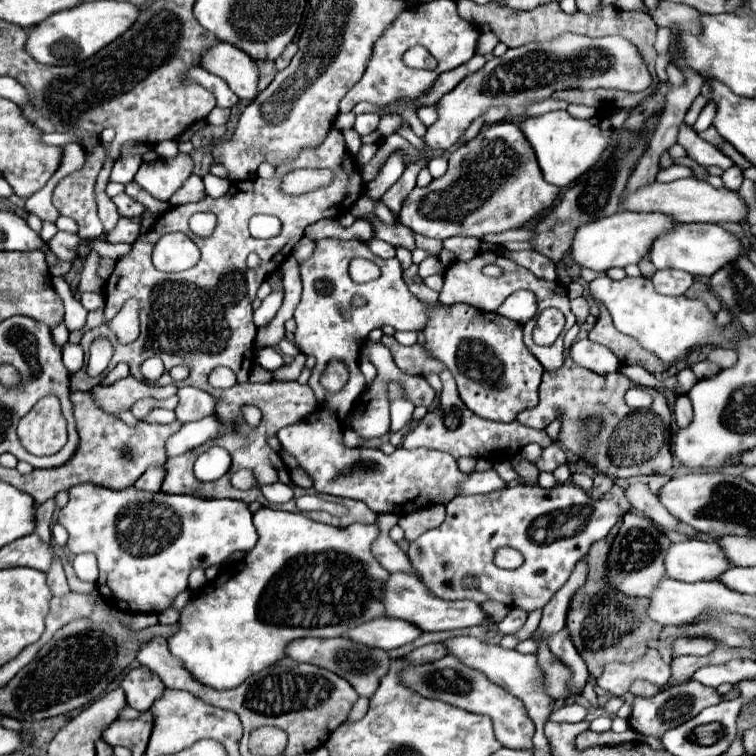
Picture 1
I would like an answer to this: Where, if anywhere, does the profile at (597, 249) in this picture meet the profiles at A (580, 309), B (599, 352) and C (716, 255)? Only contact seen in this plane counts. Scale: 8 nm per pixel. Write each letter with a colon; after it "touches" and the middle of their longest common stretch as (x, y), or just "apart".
A: apart
B: apart
C: touches (658, 236)

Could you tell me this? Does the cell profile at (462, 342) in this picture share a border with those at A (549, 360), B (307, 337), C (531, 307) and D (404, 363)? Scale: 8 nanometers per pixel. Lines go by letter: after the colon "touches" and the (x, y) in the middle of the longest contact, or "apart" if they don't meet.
A: touches (531, 351)
B: touches (417, 298)
C: touches (509, 318)
D: touches (439, 361)

